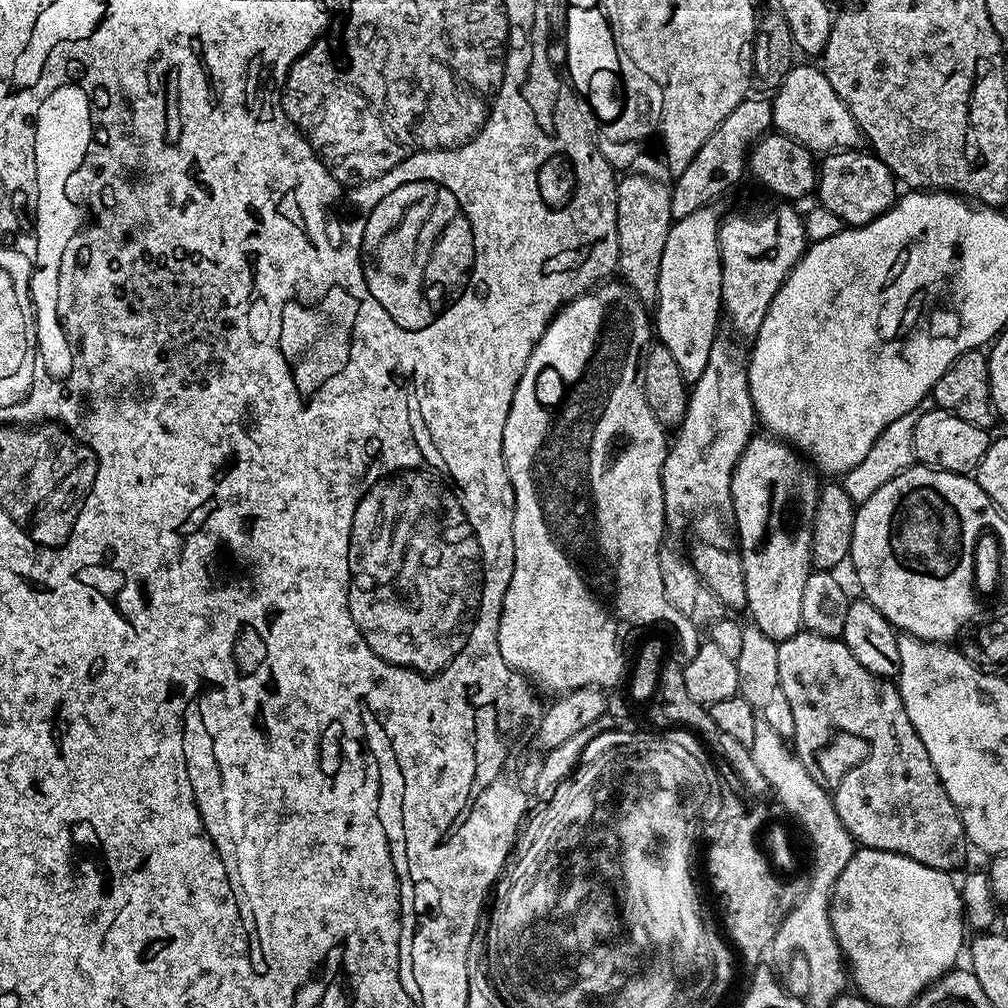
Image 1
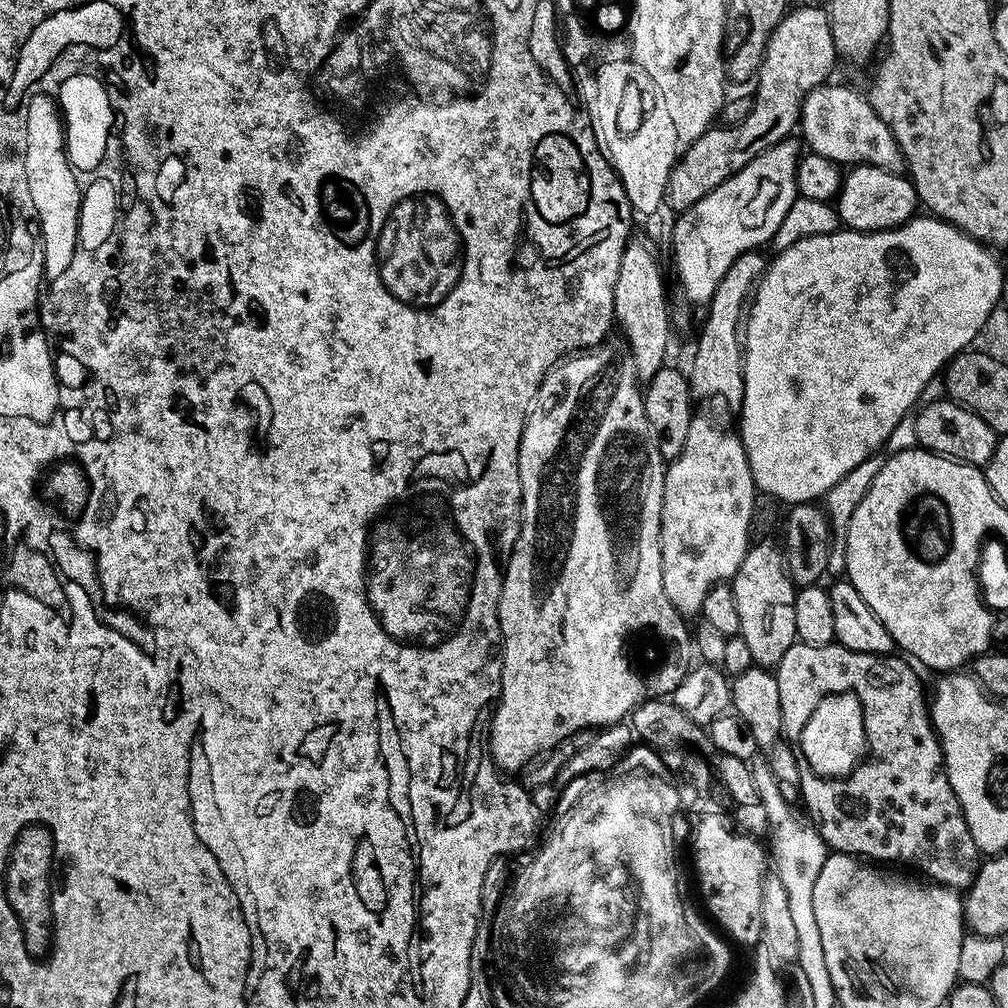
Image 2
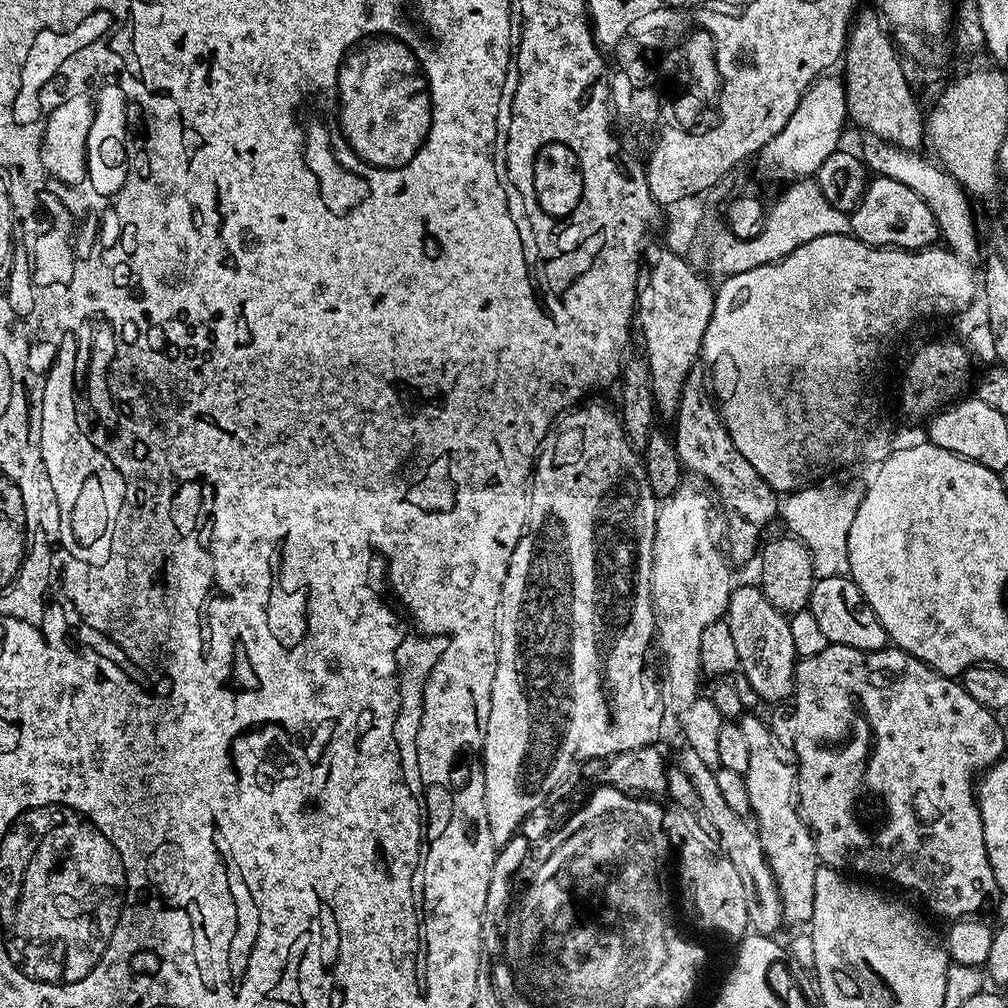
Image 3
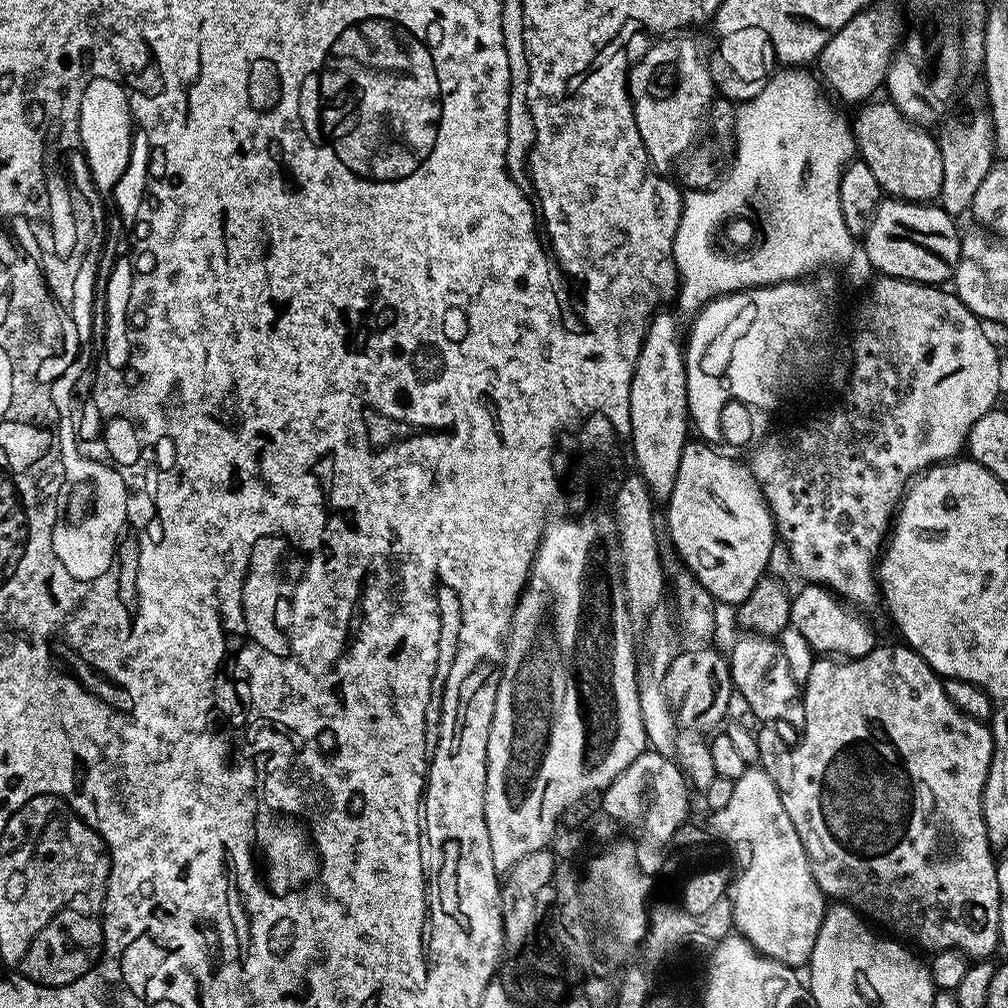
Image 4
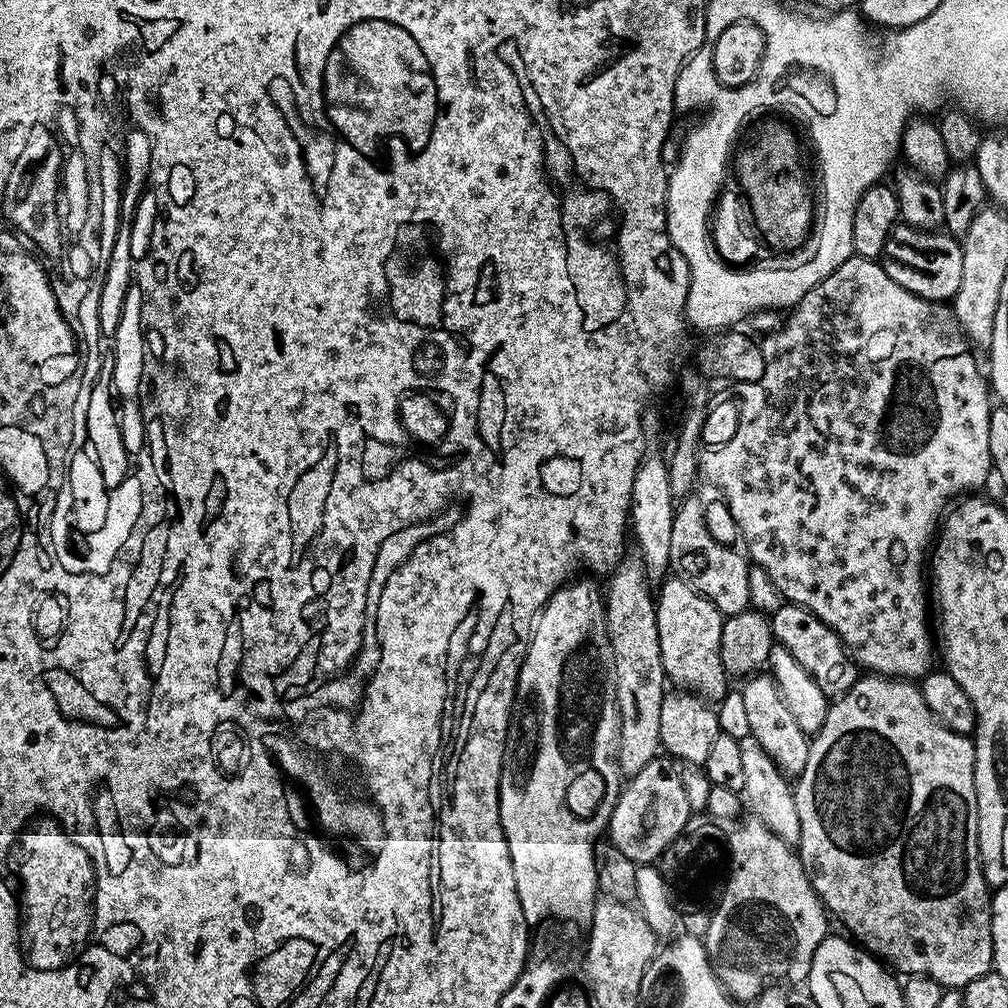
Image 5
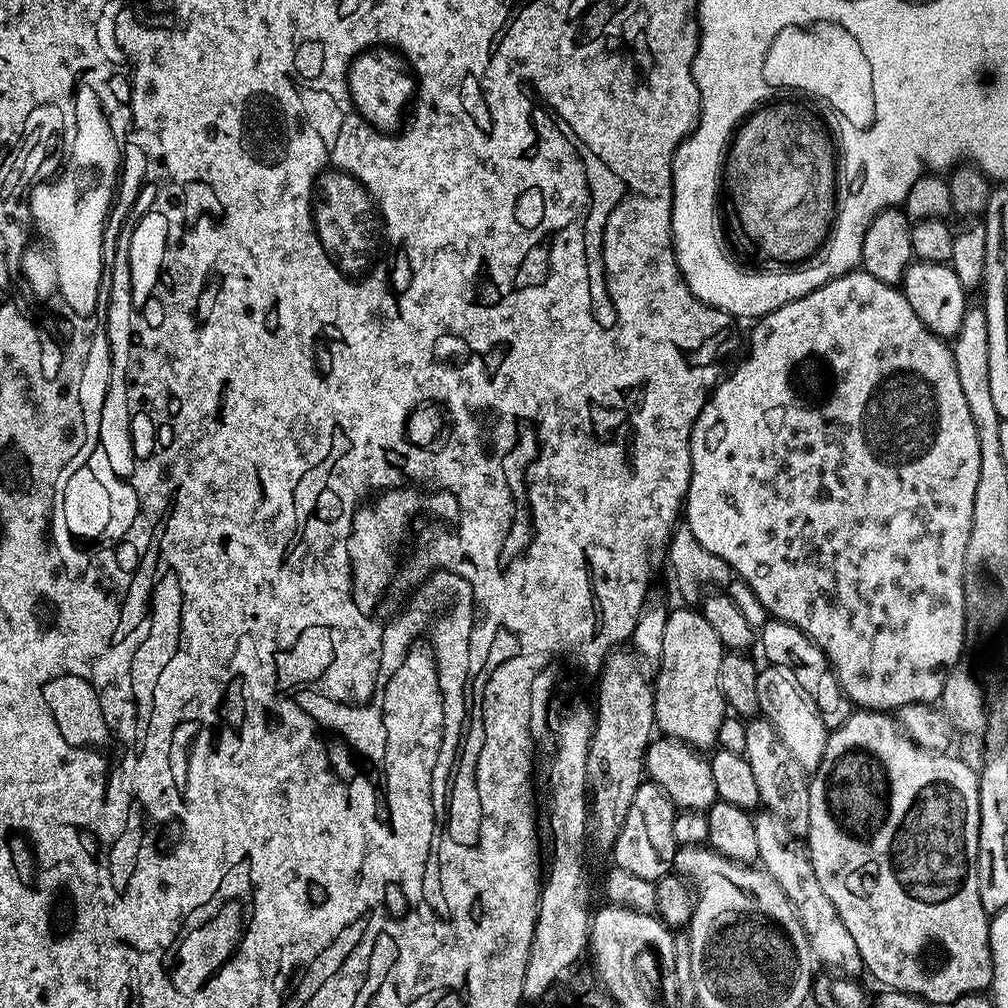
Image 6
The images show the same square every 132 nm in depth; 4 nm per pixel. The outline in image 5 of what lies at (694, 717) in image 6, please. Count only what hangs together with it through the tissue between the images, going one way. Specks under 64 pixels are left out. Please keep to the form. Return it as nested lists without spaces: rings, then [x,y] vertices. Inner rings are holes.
[[[677,576],[667,577],[656,594],[659,645],[665,677],[679,689],[695,692],[718,704],[730,690],[721,662],[721,636],[725,617],[709,599]]]

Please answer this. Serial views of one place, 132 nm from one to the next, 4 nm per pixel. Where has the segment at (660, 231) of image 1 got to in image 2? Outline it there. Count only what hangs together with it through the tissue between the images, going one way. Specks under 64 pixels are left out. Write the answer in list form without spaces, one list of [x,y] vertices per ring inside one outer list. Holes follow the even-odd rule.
[[[629,239],[628,245],[622,250],[618,282],[614,282],[614,324],[628,344],[634,358],[636,378],[640,382],[654,378],[658,370],[666,367],[669,363],[668,347],[672,344],[672,312],[668,309],[664,272],[651,250],[653,251],[643,239]]]

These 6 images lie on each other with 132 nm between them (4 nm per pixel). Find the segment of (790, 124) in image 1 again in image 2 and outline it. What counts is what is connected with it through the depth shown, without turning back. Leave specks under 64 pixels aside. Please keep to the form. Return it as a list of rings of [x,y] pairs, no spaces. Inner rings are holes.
[[[825,82],[808,93],[800,107],[798,132],[804,135],[803,143],[811,151],[830,158],[841,166],[873,164],[891,172],[900,172],[905,167],[904,156],[898,142],[886,122],[878,118],[874,106],[870,106],[867,95],[843,88],[840,84]]]

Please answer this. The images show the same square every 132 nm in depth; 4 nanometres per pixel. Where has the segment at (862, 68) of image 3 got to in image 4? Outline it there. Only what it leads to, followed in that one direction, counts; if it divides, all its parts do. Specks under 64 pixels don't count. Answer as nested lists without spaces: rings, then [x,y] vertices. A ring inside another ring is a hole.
[[[887,98],[873,99],[865,103],[860,110],[856,120],[854,116],[852,124],[852,134],[856,141],[858,156],[866,162],[866,166],[870,166],[874,178],[878,178],[878,186],[884,192],[885,197],[893,200],[908,200],[912,204],[927,204],[935,201],[942,190],[943,174],[942,152],[939,149],[937,137],[929,129],[910,122],[910,118],[906,118],[902,110],[896,108],[896,105]]]

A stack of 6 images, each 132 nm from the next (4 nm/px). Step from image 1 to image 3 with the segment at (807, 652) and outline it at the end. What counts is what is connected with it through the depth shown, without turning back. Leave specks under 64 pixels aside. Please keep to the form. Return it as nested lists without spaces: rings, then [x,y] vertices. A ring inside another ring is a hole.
[[[829,644],[826,650],[822,650],[822,654],[803,657],[796,665],[791,704],[792,717],[789,718],[784,732],[788,735],[788,744],[797,760],[795,795],[798,797],[798,811],[808,825],[808,831],[812,833],[812,841],[816,843],[819,863],[837,870],[853,868],[857,872],[855,875],[860,878],[877,876],[880,880],[889,880],[890,883],[921,896],[925,906],[934,915],[948,920],[947,922],[963,920],[979,913],[976,911],[987,902],[988,896],[995,897],[998,892],[994,870],[986,854],[986,838],[982,834],[982,818],[978,803],[978,777],[1005,755],[1004,728],[996,721],[999,720],[997,713],[974,702],[974,698],[966,694],[959,679],[935,672],[928,664],[923,664],[909,652],[903,652],[895,646],[885,646],[877,652],[863,652],[850,646]],[[832,739],[838,742],[845,741],[847,747],[832,748],[828,745]]]

